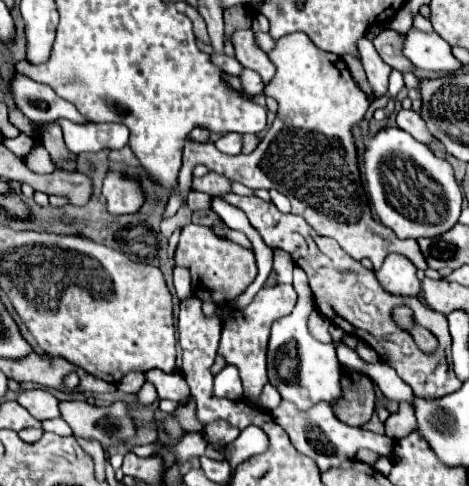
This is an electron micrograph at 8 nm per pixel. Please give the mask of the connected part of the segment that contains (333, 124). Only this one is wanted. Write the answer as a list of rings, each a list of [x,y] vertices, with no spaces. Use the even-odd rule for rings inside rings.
[[[289,33],[277,41],[277,47],[269,53],[271,61],[277,67],[273,81],[265,87],[265,95],[273,97],[279,103],[277,117],[271,129],[265,133],[257,149],[249,155],[225,155],[215,149],[213,143],[199,143],[187,137],[183,149],[183,167],[178,177],[178,189],[186,195],[192,188],[193,169],[195,165],[205,165],[209,171],[217,171],[231,181],[239,181],[251,189],[277,189],[291,201],[291,213],[301,215],[317,233],[333,237],[351,257],[371,259],[375,269],[381,269],[389,253],[405,255],[417,269],[427,269],[425,259],[421,257],[419,245],[415,239],[399,239],[389,227],[375,221],[371,215],[369,199],[359,173],[357,147],[353,141],[353,127],[359,125],[369,109],[369,101],[359,85],[353,81],[347,63],[327,51],[317,49],[305,33]]]

